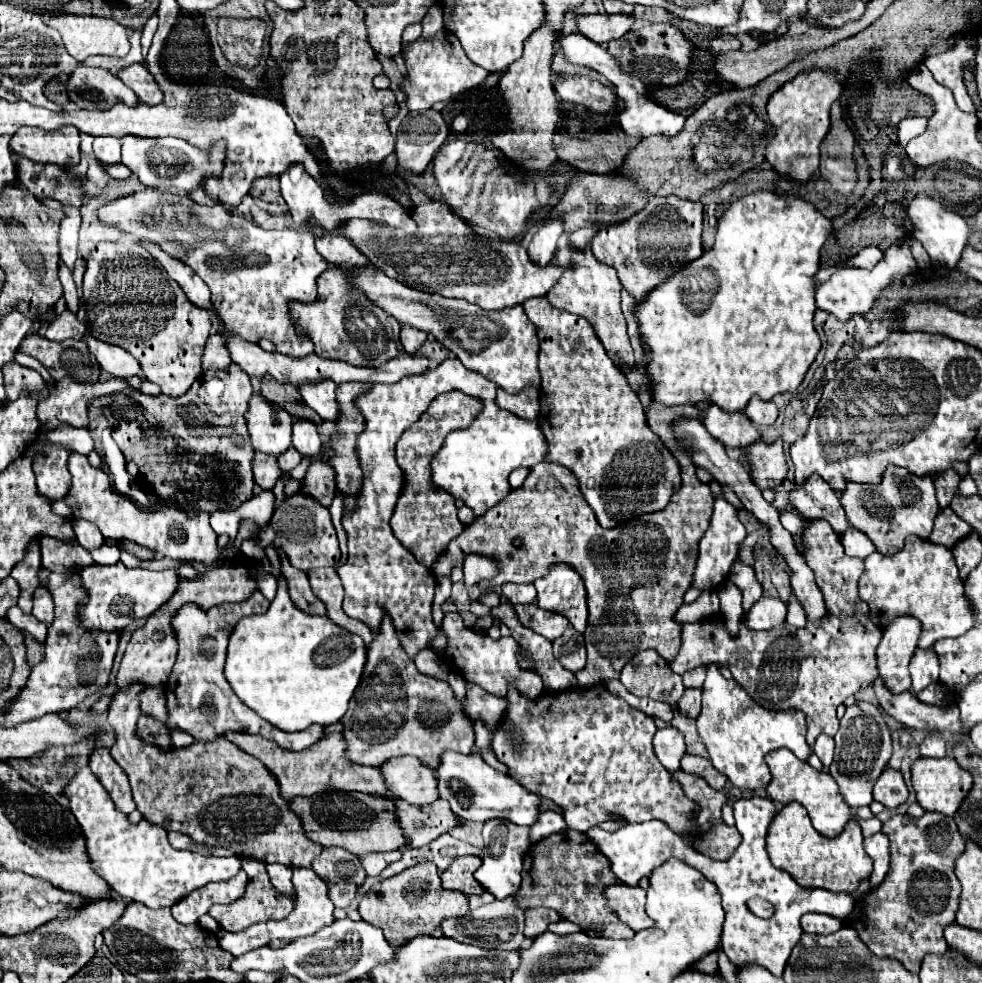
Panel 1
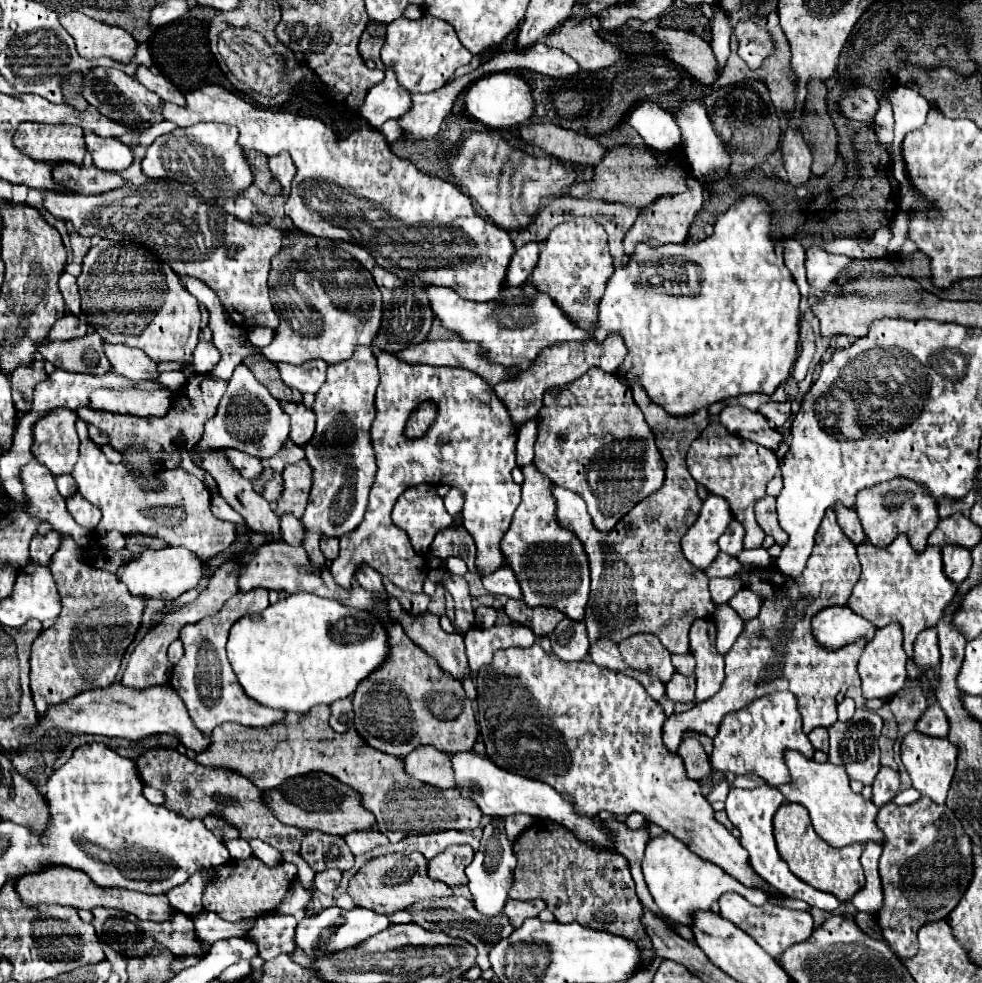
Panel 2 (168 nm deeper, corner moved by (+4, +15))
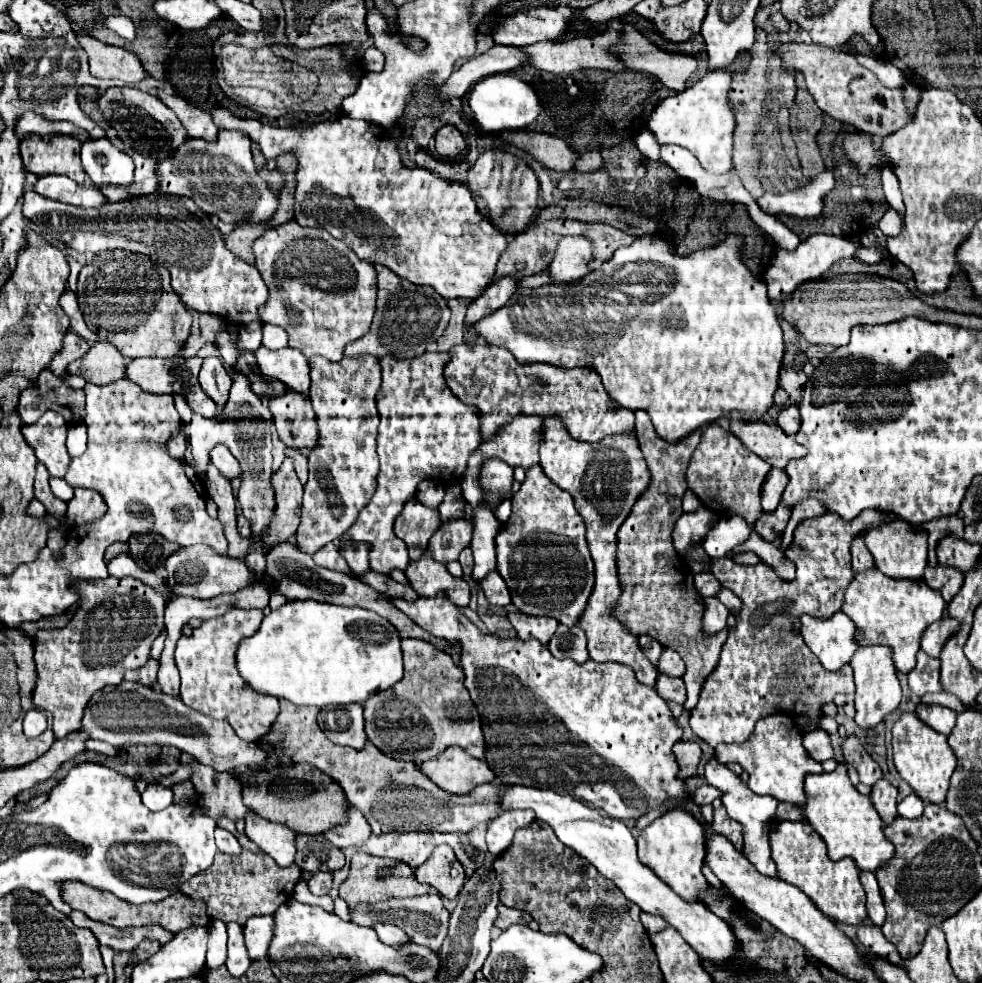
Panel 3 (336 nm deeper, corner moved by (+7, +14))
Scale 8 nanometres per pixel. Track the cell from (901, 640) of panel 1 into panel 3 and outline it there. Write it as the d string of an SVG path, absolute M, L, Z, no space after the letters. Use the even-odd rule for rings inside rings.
M886 646L858 648L850 666L854 670L854 680L856 680L856 698L854 698L856 716L854 720L862 730L870 730L876 724L880 724L886 714L894 712L902 700L902 690L896 678L894 662L892 662L892 650L890 648L886 650Z

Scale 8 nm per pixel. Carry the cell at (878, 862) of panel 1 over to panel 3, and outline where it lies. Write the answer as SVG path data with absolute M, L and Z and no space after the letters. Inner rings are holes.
M862 872L860 874L860 880L862 880L862 886L866 890L866 910L868 910L868 918L870 918L872 924L882 926L884 924L884 918L886 918L886 912L884 912L884 902L882 902L882 894L880 894L876 876L870 874L870 872Z

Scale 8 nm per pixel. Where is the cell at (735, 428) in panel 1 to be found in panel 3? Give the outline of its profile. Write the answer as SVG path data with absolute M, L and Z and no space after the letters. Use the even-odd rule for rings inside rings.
M730 420L730 432L738 436L750 452L754 452L758 458L762 458L774 468L786 468L790 460L808 454L804 446L800 446L794 438L784 434L780 426L768 424L764 420L758 422Z

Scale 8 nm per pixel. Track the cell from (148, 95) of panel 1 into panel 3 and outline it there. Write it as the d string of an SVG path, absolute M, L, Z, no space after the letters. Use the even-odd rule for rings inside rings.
M164 90L156 92L158 98L176 112L176 116L182 120L184 128L188 130L188 134L192 138L202 138L206 142L216 142L216 134L220 132L220 128L214 124L210 112L198 108L196 104L186 102L184 98L176 96L176 94L166 94Z

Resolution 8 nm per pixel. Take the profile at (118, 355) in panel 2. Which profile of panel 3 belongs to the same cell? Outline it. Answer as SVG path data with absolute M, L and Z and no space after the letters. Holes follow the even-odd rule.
M194 356L194 358L136 358L128 364L126 376L136 382L138 386L142 386L142 390L148 390L152 394L180 394L186 398L188 406L192 412L204 416L204 418L212 418L216 412L216 402L212 402L212 398L208 398L208 394L204 394L204 390L200 388L198 382L198 372L202 366L202 358Z

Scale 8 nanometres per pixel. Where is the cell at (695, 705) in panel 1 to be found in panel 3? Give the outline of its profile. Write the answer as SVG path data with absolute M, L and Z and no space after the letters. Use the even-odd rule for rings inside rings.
M660 674L656 680L656 692L664 700L672 700L678 704L684 704L684 700L686 700L686 688L684 688L682 678L672 678L672 676Z

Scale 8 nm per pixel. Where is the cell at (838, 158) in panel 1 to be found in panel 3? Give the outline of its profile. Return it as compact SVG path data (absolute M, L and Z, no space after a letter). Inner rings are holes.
M796 74L796 86L796 100L790 106L790 132L798 148L798 158L802 162L804 176L812 178L826 170L824 160L820 156L820 148L816 144L816 134L822 128L822 110L808 94L802 74Z

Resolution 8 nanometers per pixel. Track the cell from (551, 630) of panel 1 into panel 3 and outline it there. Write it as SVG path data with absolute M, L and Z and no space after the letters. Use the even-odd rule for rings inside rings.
M514 612L508 614L508 620L512 622L518 638L522 640L530 640L536 638L542 644L548 644L552 634L558 628L558 622L554 618L546 618L546 616L528 616L522 612Z

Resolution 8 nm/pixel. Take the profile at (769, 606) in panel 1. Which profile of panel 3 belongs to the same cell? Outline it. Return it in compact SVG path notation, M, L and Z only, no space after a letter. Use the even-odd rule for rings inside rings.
M720 588L720 592L716 594L716 598L718 598L732 614L736 614L736 612L740 610L740 598L738 598L736 594L732 594L728 588Z

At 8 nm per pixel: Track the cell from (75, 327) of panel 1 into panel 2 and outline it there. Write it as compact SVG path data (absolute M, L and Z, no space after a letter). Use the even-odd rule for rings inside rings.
M65 313L53 327L51 333L47 335L49 341L67 341L75 337L83 337L87 333L87 325L75 317L73 313Z

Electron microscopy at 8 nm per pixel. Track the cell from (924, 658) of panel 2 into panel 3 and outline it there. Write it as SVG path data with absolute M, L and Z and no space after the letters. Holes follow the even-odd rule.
M944 616L940 622L934 622L932 626L928 626L922 636L922 650L926 654L938 658L940 650L944 648L944 642L948 642L948 638L952 634L956 634L956 626L960 626L960 622L952 622L952 618L948 618L948 616Z

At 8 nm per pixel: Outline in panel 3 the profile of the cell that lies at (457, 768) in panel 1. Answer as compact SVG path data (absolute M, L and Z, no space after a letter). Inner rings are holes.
M508 786L508 790L502 794L502 808L504 810L512 810L512 808L534 810L538 820L548 822L552 826L560 842L564 842L566 846L576 850L576 854L580 854L592 866L596 866L596 870L602 876L610 878L630 902L638 904L644 912L662 916L700 954L700 958L724 962L740 950L732 928L722 918L712 914L702 902L684 902L666 882L662 882L648 866L644 866L638 860L634 836L622 820L602 816L598 810L582 804L580 800L568 794L560 796L552 790L536 790L526 786Z

